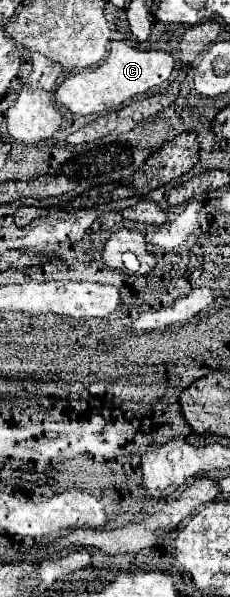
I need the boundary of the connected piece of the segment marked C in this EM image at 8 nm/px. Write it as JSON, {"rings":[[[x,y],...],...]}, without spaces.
{"rings":[[[115,41],[111,43],[105,59],[97,65],[93,63],[93,67],[85,69],[79,75],[73,75],[69,79],[65,79],[59,89],[55,91],[55,99],[61,107],[67,107],[71,113],[75,115],[95,115],[95,113],[103,113],[109,111],[109,99],[111,103],[117,101],[117,107],[127,105],[131,99],[145,95],[147,91],[159,87],[161,83],[165,83],[169,79],[169,75],[173,73],[173,57],[167,51],[157,51],[157,49],[137,49],[127,45],[125,41]]]}

